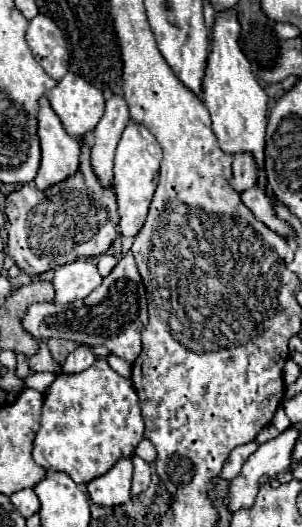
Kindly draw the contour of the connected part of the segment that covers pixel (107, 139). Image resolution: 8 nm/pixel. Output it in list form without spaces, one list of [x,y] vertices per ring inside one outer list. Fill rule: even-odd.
[[[112,95],[106,101],[104,115],[94,129],[94,147],[92,147],[92,167],[98,173],[98,179],[104,187],[112,183],[112,163],[114,151],[120,141],[120,131],[128,125],[128,105],[122,95]]]

